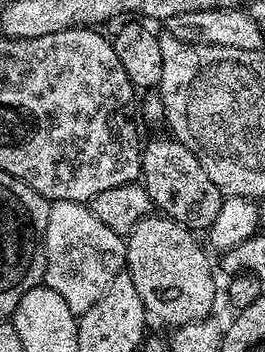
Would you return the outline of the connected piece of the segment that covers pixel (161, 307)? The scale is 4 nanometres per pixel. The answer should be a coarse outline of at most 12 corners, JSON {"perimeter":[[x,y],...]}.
{"perimeter":[[150,214],[125,263],[146,313],[204,321],[214,269],[186,225]]}

